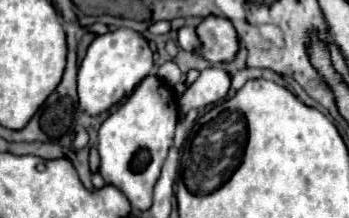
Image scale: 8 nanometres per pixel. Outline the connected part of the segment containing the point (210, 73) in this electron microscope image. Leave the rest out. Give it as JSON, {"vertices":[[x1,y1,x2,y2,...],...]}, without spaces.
{"vertices":[[209,66,201,70,199,78,179,99,180,118,185,117,191,109,201,109,203,106,223,100,229,92,229,84,229,74,221,66]]}

